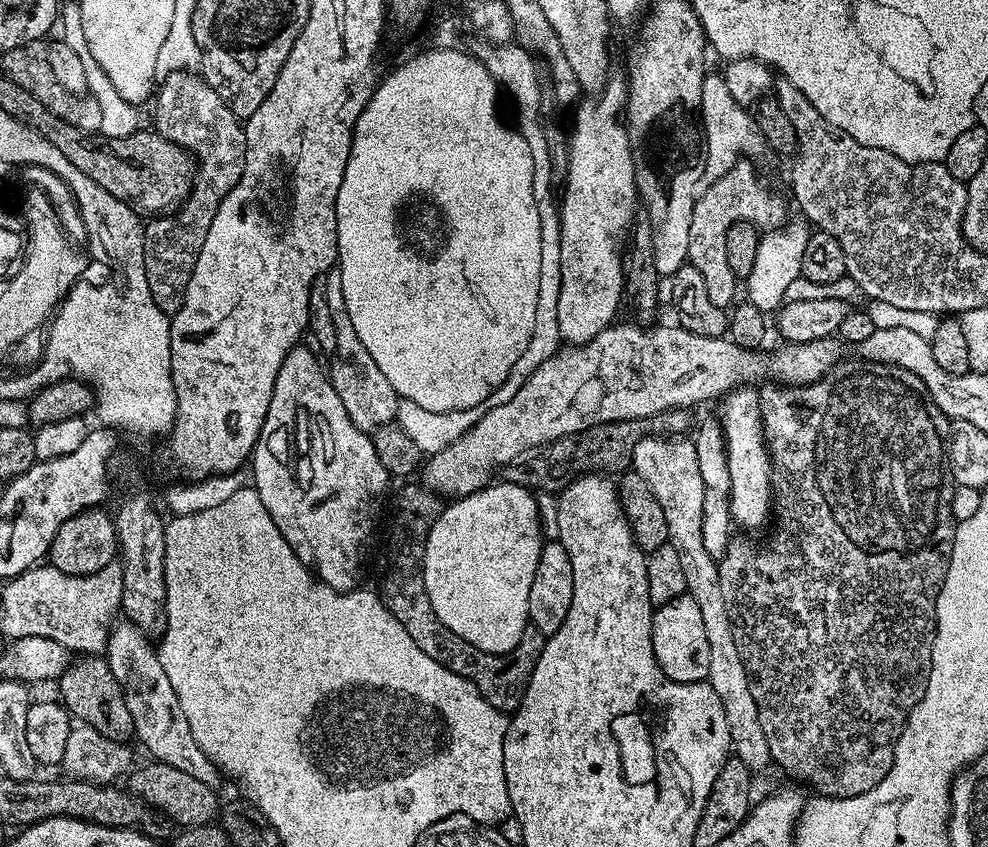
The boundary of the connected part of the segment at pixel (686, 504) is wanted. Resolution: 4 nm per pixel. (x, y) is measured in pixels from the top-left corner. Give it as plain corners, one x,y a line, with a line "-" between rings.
649,434
638,442
632,455
631,471
637,472
654,490
654,498
662,505
666,514
668,538
678,550
678,559
682,561
682,570
686,573
687,595
698,602
702,610
702,623
706,625
706,639
710,641
710,670
707,683
718,694
722,710
726,710
726,722
730,726
732,752
735,759
746,762
753,774
774,760
769,733
762,730
761,715
754,702
752,679
748,676
748,667
740,657
736,645
736,630
730,622
726,610
726,598
722,598
720,570
717,561
712,560
702,542
703,518
703,482
699,470
696,446
688,438
669,438
664,434

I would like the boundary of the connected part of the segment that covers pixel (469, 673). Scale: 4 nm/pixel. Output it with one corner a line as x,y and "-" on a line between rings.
423,486
401,490
400,497
396,500
396,517
392,520
392,569
385,574
384,585
378,588
378,595
402,629
403,635
409,636
414,646
422,650
422,654
430,654
430,658
446,666
446,670
474,682
474,686
478,686
482,698
486,698
490,706
494,706
499,712
511,714
526,694
526,686
534,674
534,666
538,666
538,658
542,658
546,637
538,629
529,626
524,629
514,650
494,654
478,650
470,642
466,642
466,638
454,634
434,614
424,589
422,561
428,532
445,507
445,501
441,497

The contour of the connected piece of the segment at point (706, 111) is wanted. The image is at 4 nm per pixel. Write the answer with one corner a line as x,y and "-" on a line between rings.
705,75
702,82
702,98
700,99
699,119
702,121
704,133
704,180
711,182
722,178
726,170
736,165
737,160
745,154
752,154
758,144
755,119
750,115
749,109
744,108
726,90
726,82
723,75

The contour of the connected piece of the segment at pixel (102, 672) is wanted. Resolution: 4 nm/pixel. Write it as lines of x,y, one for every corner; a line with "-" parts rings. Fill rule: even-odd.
81,655
77,662
69,663
68,668
59,676
59,703
68,709
69,716
86,726
94,726
98,734
106,734
106,738
127,741
133,735
130,710
126,710
126,698
122,686
118,686
118,678
110,670
107,659
103,655

